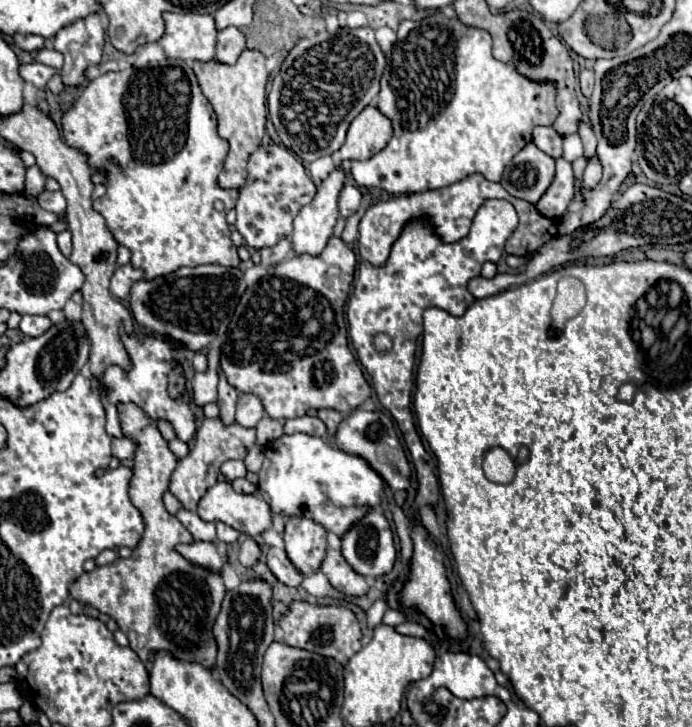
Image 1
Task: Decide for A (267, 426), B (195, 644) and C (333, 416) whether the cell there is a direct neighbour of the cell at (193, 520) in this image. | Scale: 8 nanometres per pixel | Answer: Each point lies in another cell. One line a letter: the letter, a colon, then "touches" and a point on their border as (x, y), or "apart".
A: apart
B: touches (185, 527)
C: apart

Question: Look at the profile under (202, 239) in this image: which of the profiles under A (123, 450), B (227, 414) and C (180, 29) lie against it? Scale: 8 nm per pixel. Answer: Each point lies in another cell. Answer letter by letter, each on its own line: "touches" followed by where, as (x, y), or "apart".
A: apart
B: apart
C: touches (180, 58)

